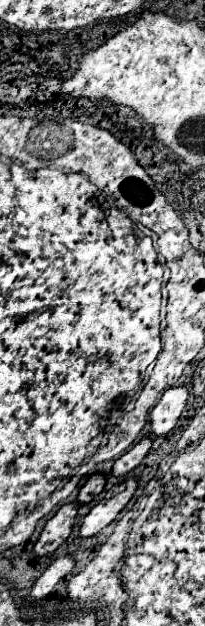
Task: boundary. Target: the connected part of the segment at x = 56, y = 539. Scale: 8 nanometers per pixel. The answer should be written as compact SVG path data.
M78 502L76 506L74 504L64 504L44 526L38 542L34 544L34 552L38 556L44 556L44 554L52 554L64 540L68 540L70 532L72 532L72 526L74 526L74 520L76 520L76 514L78 514Z

